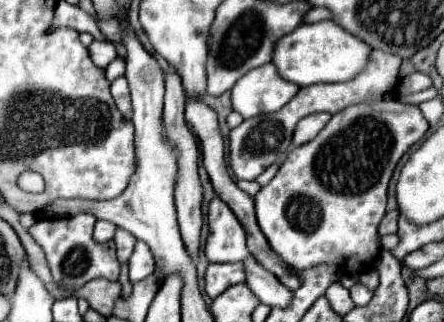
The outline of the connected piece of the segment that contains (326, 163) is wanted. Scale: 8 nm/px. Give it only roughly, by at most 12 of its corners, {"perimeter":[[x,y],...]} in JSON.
{"perimeter":[[356,104],[254,196],[296,270],[370,272],[418,106]]}

